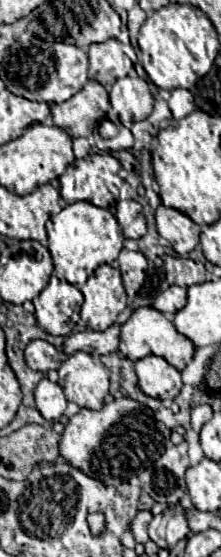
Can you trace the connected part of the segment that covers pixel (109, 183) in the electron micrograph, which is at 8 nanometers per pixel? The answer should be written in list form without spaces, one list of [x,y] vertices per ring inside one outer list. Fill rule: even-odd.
[[[93,153],[93,155],[87,155],[85,159],[77,159],[59,177],[61,197],[65,199],[65,203],[87,201],[87,203],[93,203],[93,205],[103,207],[103,209],[115,207],[117,195],[109,189],[117,189],[117,193],[119,193],[119,189],[124,184],[124,180],[118,175],[119,169],[121,169],[120,162],[108,153]]]

